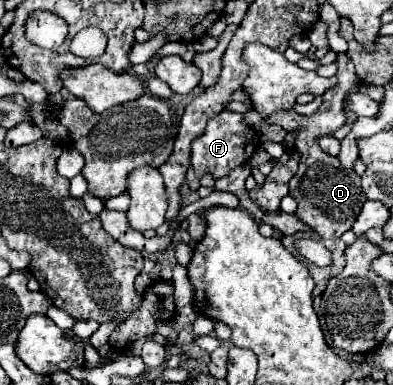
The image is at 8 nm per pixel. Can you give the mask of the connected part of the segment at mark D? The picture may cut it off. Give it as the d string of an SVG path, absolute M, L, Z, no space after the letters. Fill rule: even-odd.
M345 52L337 54L335 64L337 64L337 74L335 74L337 84L323 94L323 104L319 106L315 114L301 116L295 110L281 110L281 114L271 114L271 118L263 118L263 114L257 114L257 110L253 108L243 112L245 124L251 128L261 128L263 124L281 124L285 130L299 132L295 148L301 154L301 162L299 162L299 170L289 182L289 194L297 200L295 216L303 224L307 224L311 230L315 230L321 238L339 238L343 232L347 232L363 206L361 178L353 170L343 168L339 158L325 154L317 144L319 136L331 134L335 128L339 128L345 122L343 98L347 96L347 92L351 92L359 84L353 60Z

